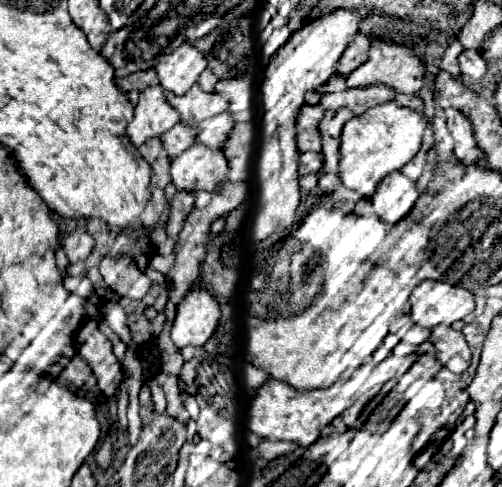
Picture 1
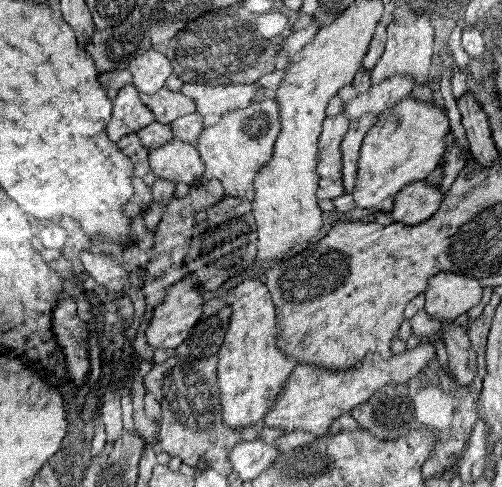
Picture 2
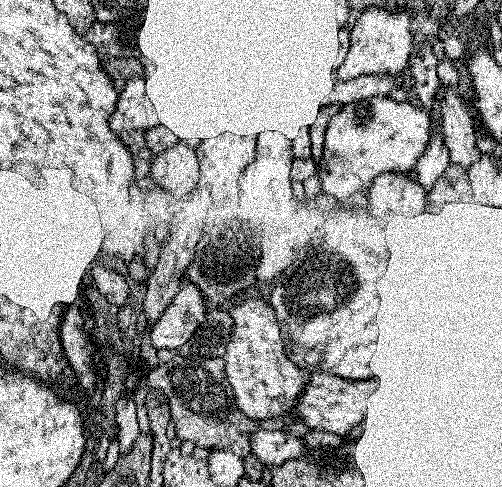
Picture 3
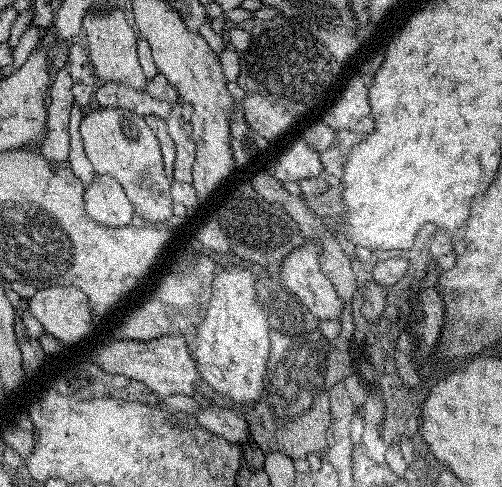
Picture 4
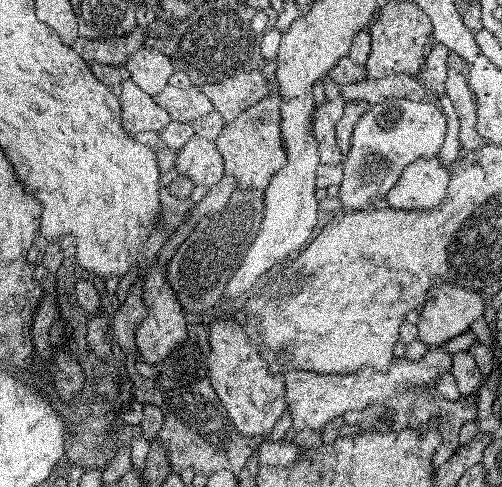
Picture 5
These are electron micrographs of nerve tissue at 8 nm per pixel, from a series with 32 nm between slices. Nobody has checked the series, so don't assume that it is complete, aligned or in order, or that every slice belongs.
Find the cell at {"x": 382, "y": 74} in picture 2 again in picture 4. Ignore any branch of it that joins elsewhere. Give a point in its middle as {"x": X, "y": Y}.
{"x": 113, "y": 48}

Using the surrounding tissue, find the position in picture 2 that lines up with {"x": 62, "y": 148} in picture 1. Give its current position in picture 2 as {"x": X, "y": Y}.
{"x": 33, "y": 152}

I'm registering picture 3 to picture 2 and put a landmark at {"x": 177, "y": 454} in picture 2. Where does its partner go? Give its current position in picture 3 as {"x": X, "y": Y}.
{"x": 193, "y": 436}

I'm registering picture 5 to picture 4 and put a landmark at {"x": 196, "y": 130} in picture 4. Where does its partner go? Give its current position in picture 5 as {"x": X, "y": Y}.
{"x": 311, "y": 110}

